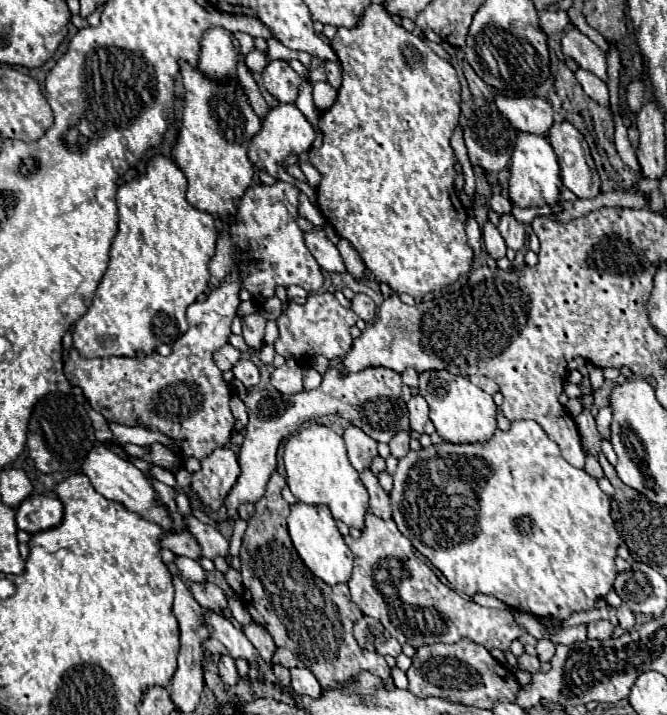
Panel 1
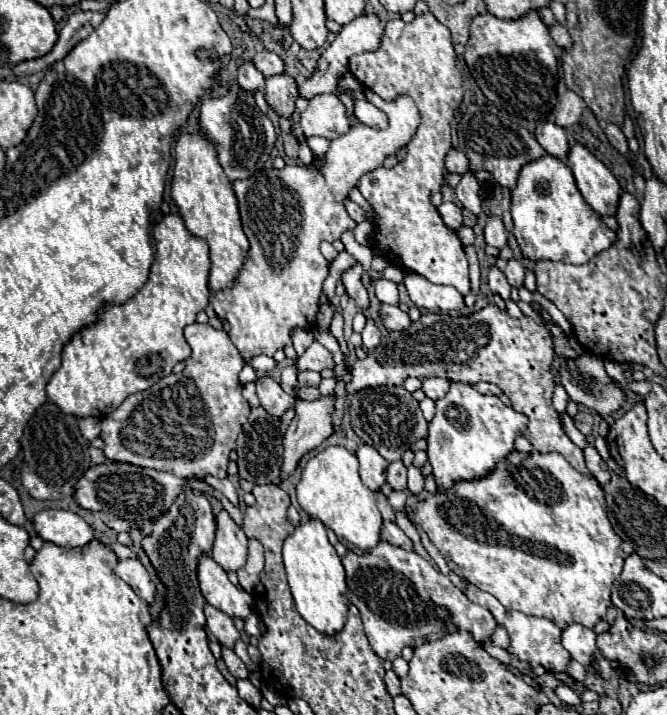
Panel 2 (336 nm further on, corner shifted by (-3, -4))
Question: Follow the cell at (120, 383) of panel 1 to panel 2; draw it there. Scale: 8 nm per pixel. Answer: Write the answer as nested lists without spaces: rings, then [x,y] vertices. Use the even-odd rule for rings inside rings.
[[[189,324],[185,328],[185,340],[191,346],[191,358],[185,360],[185,370],[181,376],[169,376],[153,384],[149,390],[131,394],[125,402],[111,414],[101,418],[101,440],[105,442],[103,452],[109,460],[129,462],[135,466],[147,466],[155,470],[169,470],[179,478],[189,476],[227,476],[229,454],[235,450],[241,424],[249,418],[249,406],[241,396],[241,382],[237,374],[243,368],[243,358],[235,344],[229,340],[227,332],[215,330],[209,324]]]

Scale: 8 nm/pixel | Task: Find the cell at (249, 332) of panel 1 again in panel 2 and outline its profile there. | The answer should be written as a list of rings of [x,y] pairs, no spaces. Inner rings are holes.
[[[263,376],[257,380],[257,398],[259,398],[259,404],[265,408],[265,412],[275,418],[283,418],[287,410],[295,408],[295,400],[297,400],[289,396],[279,386],[279,382],[275,382],[271,376]]]

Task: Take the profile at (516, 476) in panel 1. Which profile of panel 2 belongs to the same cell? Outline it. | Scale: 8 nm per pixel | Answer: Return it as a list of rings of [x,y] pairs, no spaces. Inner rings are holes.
[[[513,452],[485,478],[459,482],[445,494],[429,494],[423,490],[419,494],[415,520],[457,576],[493,594],[505,608],[549,618],[561,628],[575,622],[593,628],[599,620],[605,620],[607,608],[611,606],[611,584],[619,578],[625,562],[625,552],[621,550],[619,554],[623,540],[613,532],[607,518],[599,482],[581,476],[561,454]]]

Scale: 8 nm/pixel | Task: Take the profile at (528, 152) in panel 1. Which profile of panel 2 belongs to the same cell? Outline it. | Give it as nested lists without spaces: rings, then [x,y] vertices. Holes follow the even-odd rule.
[[[549,154],[521,168],[517,186],[511,192],[511,218],[521,254],[531,262],[565,260],[569,264],[585,264],[617,238],[583,200],[571,168]]]

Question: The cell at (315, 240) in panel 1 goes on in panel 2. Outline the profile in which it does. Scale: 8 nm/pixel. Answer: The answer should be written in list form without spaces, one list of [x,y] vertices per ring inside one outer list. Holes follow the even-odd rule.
[[[355,264],[347,272],[343,272],[343,286],[345,286],[349,298],[353,298],[357,302],[357,306],[361,310],[365,310],[369,306],[369,296],[367,296],[363,282],[361,282],[361,274],[363,274],[361,264]]]

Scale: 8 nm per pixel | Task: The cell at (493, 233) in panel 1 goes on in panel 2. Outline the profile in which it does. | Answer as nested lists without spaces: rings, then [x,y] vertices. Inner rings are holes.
[[[493,266],[493,268],[489,270],[489,288],[491,288],[493,294],[499,294],[505,302],[509,300],[511,286],[509,286],[509,282],[505,282],[505,274],[503,274],[497,266]]]

